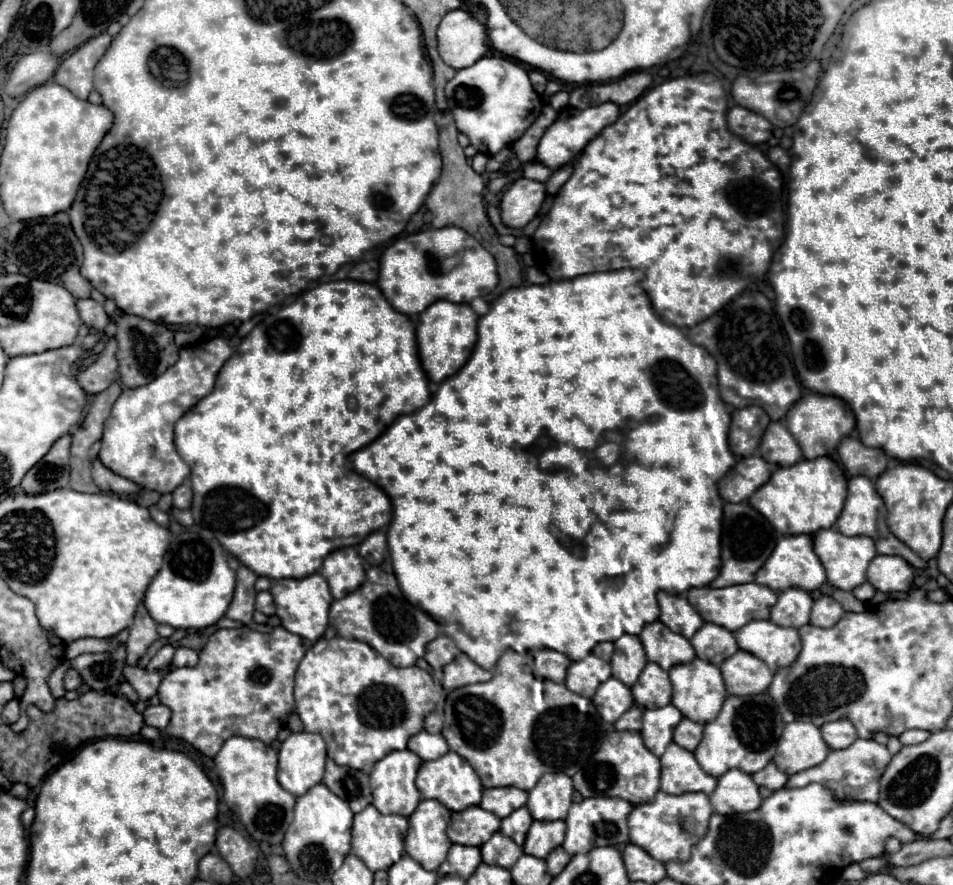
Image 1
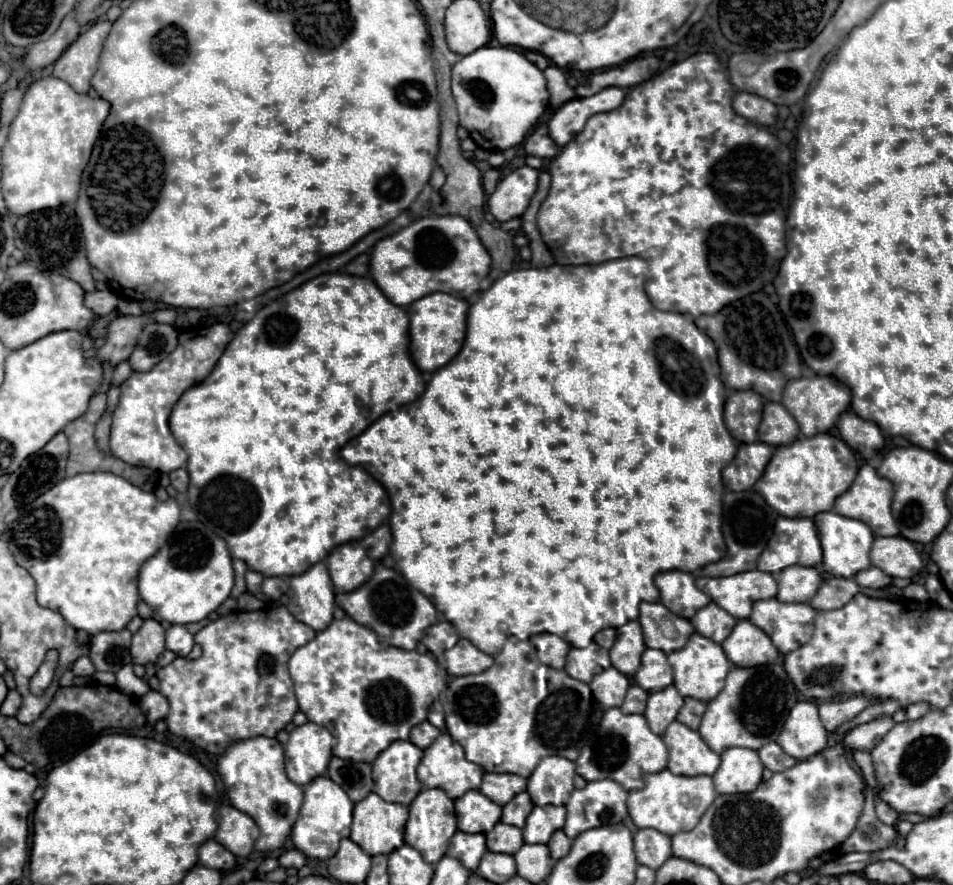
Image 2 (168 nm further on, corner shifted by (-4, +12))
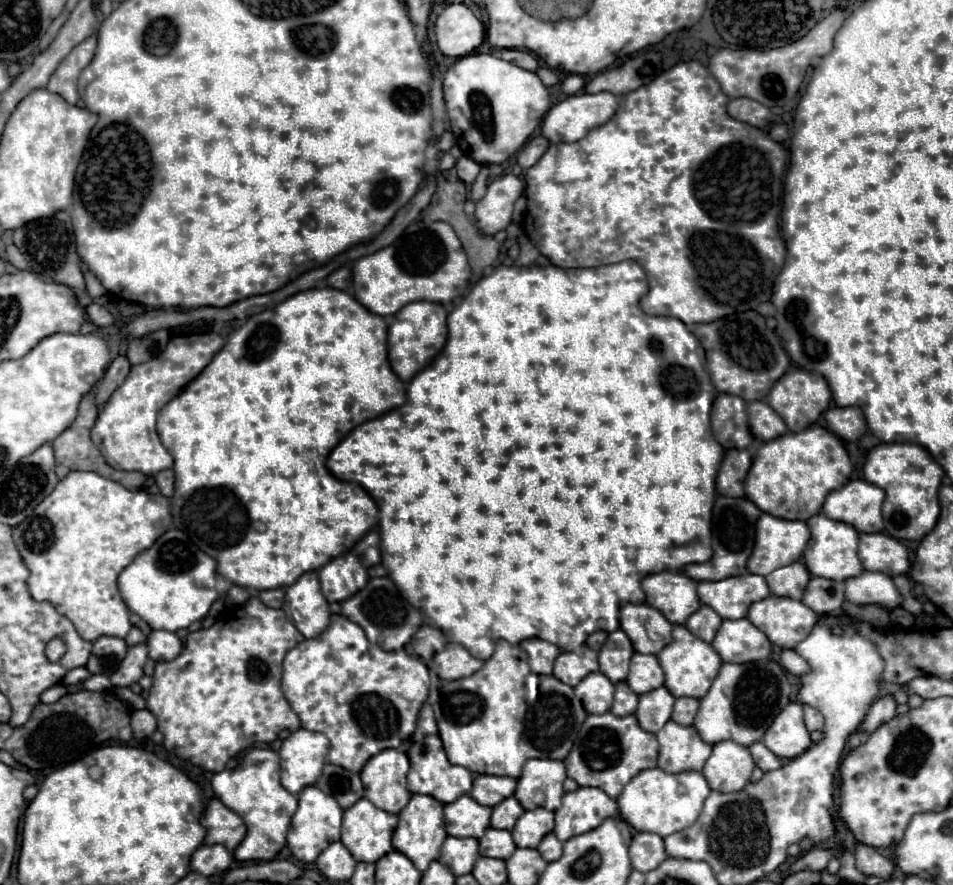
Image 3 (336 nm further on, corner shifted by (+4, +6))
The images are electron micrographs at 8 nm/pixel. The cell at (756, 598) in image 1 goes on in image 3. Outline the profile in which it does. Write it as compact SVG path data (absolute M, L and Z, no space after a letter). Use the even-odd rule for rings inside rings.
M744 574L720 582L700 582L698 598L722 618L744 618L750 604L770 596L764 576Z

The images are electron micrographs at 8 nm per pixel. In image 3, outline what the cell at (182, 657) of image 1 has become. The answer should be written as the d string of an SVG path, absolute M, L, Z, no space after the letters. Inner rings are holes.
M156 630L148 636L146 640L148 644L148 654L152 660L160 662L160 660L172 660L180 654L182 650L182 642L176 634L172 632L164 632L164 630Z

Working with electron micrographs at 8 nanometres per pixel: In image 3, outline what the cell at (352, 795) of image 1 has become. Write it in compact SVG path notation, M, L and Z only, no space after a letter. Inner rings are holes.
M334 764L324 766L324 772L316 782L316 786L326 794L332 794L344 810L354 806L364 796L364 786L360 782L360 776Z

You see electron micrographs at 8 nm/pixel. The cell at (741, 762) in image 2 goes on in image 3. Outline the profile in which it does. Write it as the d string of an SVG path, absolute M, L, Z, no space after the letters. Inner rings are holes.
M718 742L706 760L702 774L716 792L738 792L750 782L754 760L746 746L736 742Z

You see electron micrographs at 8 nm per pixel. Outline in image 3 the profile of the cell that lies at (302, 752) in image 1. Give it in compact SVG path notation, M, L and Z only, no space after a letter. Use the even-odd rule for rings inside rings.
M298 728L280 748L280 778L290 794L314 784L324 768L328 754L328 738L320 732Z

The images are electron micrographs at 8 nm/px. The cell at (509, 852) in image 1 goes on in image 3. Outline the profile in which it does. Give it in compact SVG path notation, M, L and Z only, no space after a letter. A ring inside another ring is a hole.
M488 828L486 834L480 838L480 854L482 856L506 860L514 850L516 850L516 844L508 830Z

